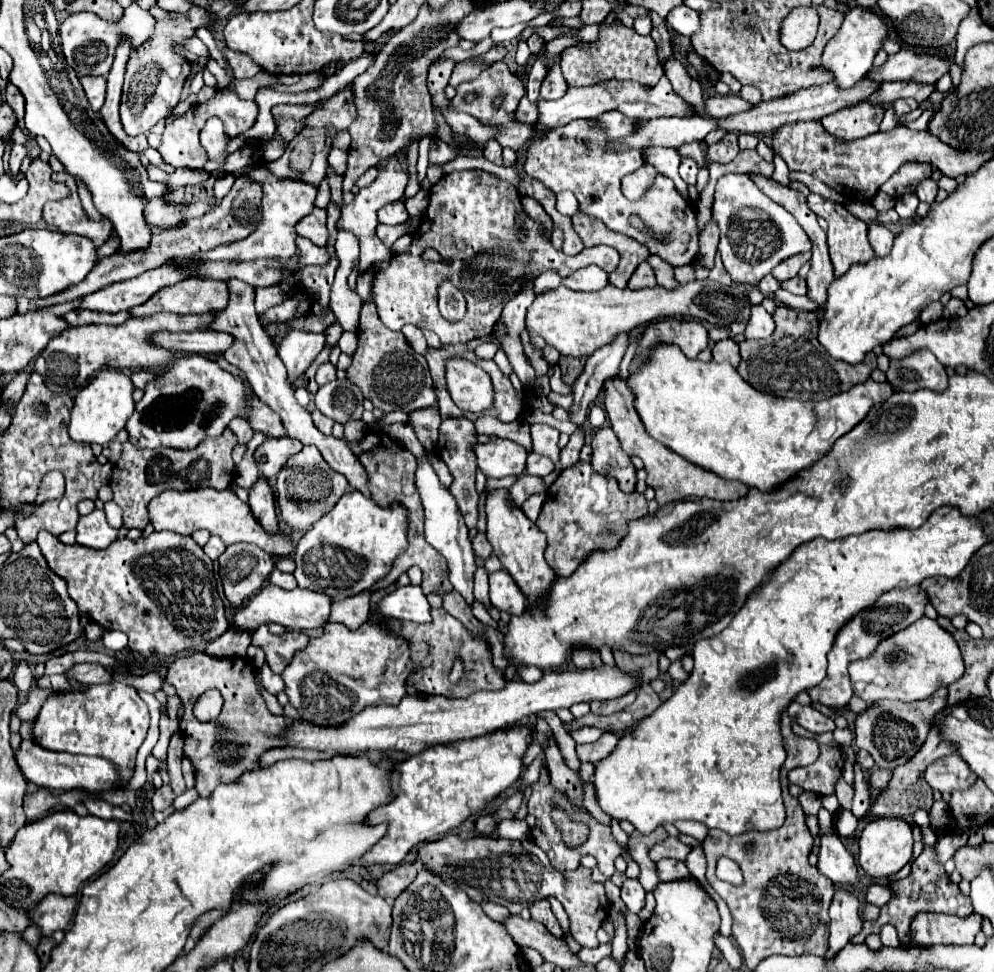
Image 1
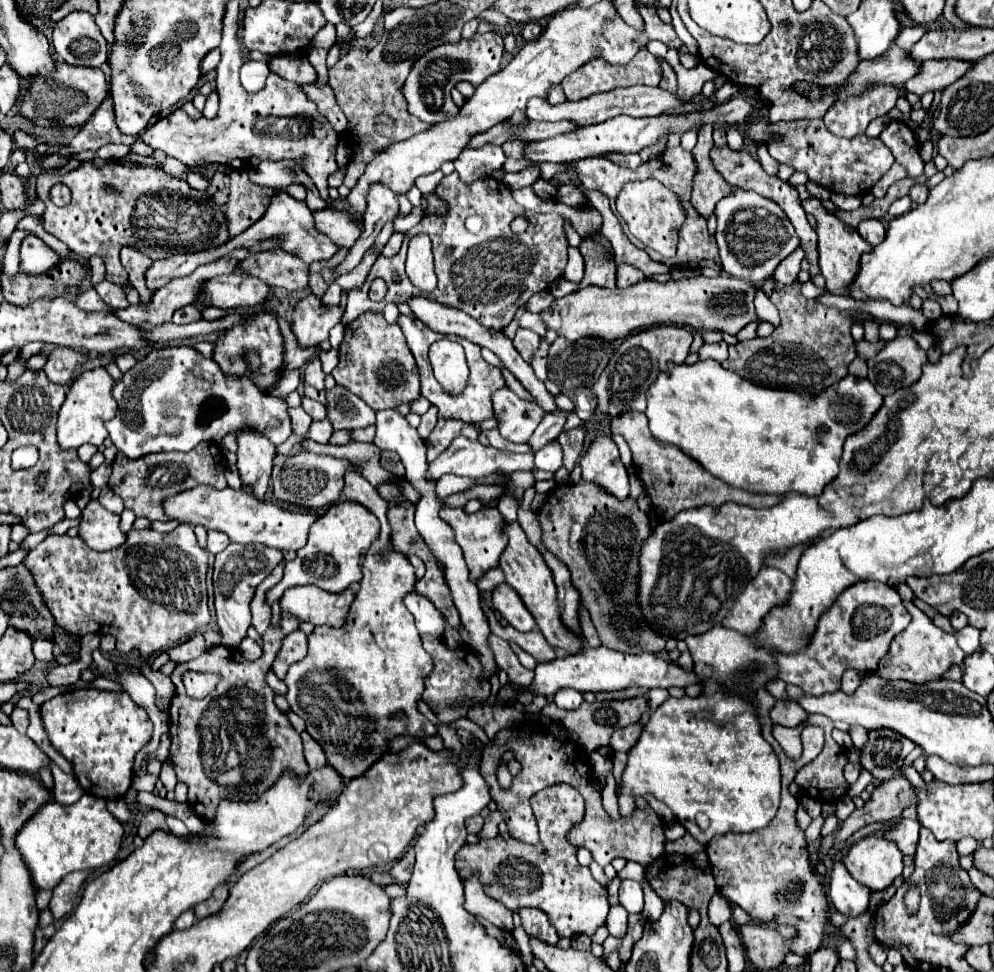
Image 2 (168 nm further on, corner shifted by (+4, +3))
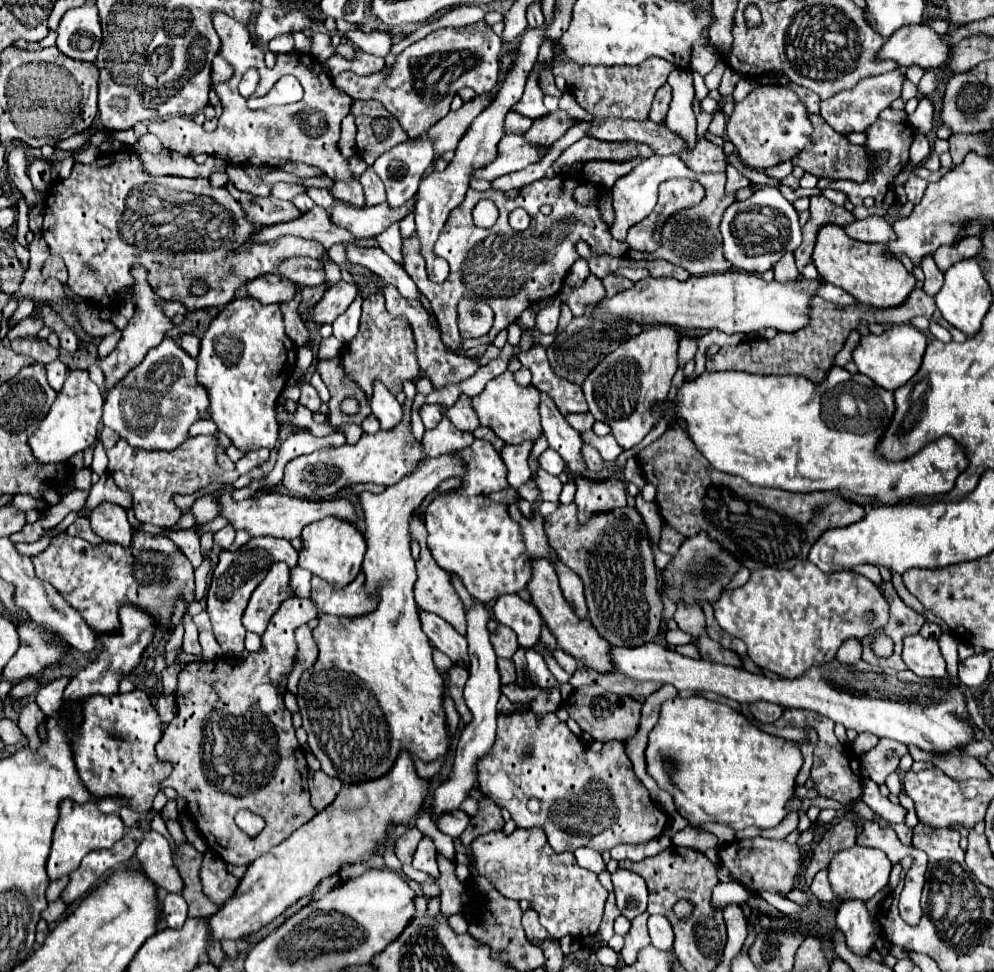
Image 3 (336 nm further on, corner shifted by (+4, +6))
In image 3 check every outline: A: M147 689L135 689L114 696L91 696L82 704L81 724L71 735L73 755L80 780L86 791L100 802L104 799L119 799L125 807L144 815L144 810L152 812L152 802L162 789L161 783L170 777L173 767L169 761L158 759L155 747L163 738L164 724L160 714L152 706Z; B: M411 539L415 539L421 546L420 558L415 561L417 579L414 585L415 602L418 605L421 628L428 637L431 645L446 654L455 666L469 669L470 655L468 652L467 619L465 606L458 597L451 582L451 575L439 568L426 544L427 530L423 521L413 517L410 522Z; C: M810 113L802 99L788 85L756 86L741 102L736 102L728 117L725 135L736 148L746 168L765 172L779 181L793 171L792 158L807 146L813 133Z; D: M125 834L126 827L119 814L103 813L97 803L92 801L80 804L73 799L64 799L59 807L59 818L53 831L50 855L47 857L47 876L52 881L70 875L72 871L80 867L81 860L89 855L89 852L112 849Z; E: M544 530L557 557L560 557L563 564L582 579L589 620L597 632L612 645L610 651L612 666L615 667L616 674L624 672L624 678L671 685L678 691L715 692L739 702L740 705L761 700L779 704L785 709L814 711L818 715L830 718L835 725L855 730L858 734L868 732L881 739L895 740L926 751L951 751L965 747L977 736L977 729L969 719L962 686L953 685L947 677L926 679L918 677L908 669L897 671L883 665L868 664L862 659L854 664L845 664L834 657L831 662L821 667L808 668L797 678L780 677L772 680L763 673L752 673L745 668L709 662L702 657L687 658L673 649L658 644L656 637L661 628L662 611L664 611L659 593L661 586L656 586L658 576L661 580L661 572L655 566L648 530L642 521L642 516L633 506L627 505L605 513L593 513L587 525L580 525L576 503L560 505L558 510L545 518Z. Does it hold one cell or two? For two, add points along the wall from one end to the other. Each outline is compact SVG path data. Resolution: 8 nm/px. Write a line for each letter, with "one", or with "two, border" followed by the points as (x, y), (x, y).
A: one
B: two, border (420, 610), (432, 611), (441, 616), (464, 635)
C: two, border (790, 161), (781, 161), (771, 165), (765, 171)
D: one
E: two, border (655, 640), (634, 647), (612, 647)

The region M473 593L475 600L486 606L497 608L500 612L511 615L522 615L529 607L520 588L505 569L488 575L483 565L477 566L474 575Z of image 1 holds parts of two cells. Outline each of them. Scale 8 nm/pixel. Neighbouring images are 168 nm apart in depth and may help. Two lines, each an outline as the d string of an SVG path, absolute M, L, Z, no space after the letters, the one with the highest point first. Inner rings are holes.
M483 565L477 566L474 575L473 593L475 600L486 606L486 610L490 608L491 600L489 598L489 575L486 573Z
M505 569L489 575L489 598L494 608L511 615L522 615L529 607L520 588Z

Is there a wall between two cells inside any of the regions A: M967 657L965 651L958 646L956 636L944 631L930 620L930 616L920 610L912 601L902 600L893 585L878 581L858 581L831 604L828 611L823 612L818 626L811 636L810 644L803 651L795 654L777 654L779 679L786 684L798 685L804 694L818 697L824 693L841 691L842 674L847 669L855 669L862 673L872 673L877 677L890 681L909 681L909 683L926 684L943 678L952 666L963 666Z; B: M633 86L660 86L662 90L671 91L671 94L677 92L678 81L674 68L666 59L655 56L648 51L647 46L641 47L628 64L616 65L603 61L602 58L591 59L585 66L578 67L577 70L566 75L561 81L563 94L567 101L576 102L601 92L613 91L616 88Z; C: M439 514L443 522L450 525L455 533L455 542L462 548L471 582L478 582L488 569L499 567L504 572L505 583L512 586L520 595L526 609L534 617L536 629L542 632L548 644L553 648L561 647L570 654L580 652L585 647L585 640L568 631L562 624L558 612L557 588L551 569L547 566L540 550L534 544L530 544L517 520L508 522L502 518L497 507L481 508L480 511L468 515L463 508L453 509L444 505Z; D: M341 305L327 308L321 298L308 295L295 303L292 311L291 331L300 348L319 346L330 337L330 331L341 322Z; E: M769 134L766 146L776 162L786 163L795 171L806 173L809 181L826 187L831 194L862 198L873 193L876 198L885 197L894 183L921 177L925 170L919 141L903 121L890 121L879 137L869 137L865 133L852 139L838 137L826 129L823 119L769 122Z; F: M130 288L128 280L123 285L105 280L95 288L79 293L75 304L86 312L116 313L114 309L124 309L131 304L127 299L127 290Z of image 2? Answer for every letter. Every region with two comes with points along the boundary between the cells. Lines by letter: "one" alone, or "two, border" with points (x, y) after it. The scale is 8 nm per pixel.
A: two, border (902, 600), (910, 615), (909, 623), (890, 641), (888, 649), (871, 672)
B: two, border (656, 56), (655, 58), (661, 69), (659, 85)
C: two, border (505, 520), (500, 529), (507, 542), (498, 557), (499, 566)
D: one
E: two, border (879, 135), (879, 138), (891, 153), (892, 163), (888, 170), (871, 187), (871, 192)
F: two, border (95, 288), (94, 290), (101, 299), (113, 309)

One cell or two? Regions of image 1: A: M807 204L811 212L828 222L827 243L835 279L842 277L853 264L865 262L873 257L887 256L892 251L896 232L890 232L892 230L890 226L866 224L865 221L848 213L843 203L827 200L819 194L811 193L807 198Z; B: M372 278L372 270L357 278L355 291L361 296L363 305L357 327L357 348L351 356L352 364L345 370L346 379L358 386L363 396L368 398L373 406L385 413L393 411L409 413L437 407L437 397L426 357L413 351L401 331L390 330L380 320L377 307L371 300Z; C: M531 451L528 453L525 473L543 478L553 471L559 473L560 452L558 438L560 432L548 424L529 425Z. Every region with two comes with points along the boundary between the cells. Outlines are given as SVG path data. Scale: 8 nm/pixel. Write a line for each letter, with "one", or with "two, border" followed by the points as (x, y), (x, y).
A: two, border (869, 224), (866, 233), (867, 242), (875, 256)
B: one
C: two, border (531, 451), (533, 450), (548, 457), (554, 464), (554, 470)

